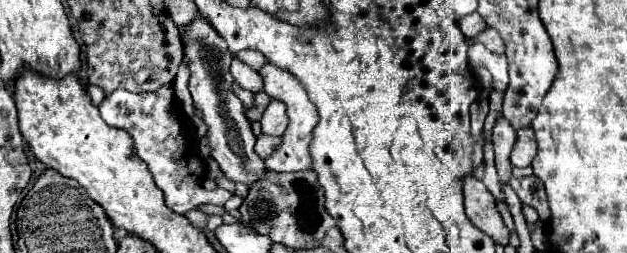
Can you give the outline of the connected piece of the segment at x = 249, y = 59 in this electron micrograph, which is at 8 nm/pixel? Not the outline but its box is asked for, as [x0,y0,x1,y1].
[237,50,265,71]

